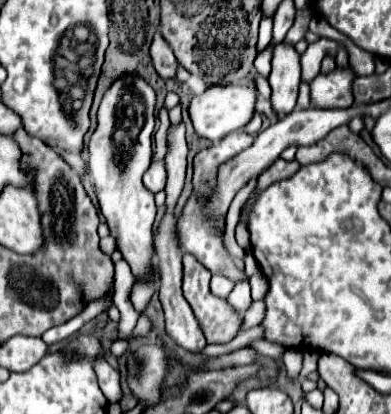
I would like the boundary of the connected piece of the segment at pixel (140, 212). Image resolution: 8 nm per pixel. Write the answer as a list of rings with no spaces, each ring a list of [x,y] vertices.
[[[137,73],[119,75],[111,87],[105,91],[99,111],[97,111],[97,129],[89,141],[89,171],[97,185],[97,199],[101,213],[111,229],[111,235],[117,239],[117,249],[123,253],[123,259],[129,259],[133,267],[133,275],[141,275],[141,271],[149,271],[149,263],[153,263],[155,247],[153,247],[153,219],[155,219],[155,201],[153,193],[143,185],[141,177],[151,163],[153,153],[153,127],[155,127],[155,91],[153,87]]]

